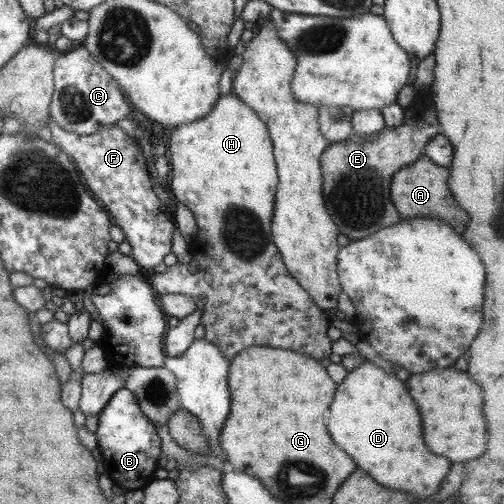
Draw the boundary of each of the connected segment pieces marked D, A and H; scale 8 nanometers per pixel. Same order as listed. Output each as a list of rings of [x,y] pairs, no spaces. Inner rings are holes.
[[[357,361],[357,368],[344,375],[343,380],[336,384],[335,396],[329,406],[329,420],[327,420],[327,432],[333,438],[333,442],[349,456],[353,462],[367,472],[369,477],[377,484],[385,484],[383,488],[399,490],[415,496],[413,502],[421,502],[425,498],[431,498],[437,490],[441,480],[445,478],[447,470],[451,467],[449,460],[431,454],[423,446],[421,438],[421,420],[417,414],[417,408],[413,400],[409,398],[405,386],[395,378],[395,375],[386,373],[382,368],[369,361]]]
[[[424,153],[415,162],[394,172],[390,180],[390,201],[398,217],[405,220],[415,216],[433,216],[447,222],[455,234],[462,234],[461,230],[465,230],[469,222],[469,214],[450,196],[447,177],[449,168],[437,166]]]
[[[220,93],[213,108],[203,118],[173,128],[167,150],[170,160],[168,166],[172,172],[167,192],[172,201],[179,201],[191,210],[197,232],[190,244],[193,264],[181,266],[175,263],[163,273],[153,272],[148,281],[151,288],[158,292],[159,296],[181,294],[191,296],[195,302],[201,302],[203,309],[200,312],[200,324],[204,328],[204,338],[213,346],[217,346],[223,358],[228,361],[239,350],[249,346],[293,350],[299,354],[307,354],[315,360],[328,358],[332,344],[327,337],[330,321],[287,272],[279,251],[271,242],[271,214],[277,175],[267,126],[237,96]]]

